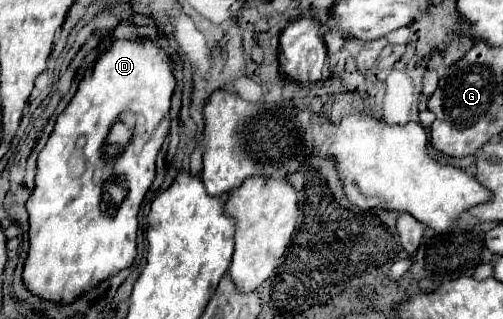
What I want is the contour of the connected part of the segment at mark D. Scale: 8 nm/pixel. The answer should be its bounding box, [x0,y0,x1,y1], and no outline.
[23,39,175,303]

